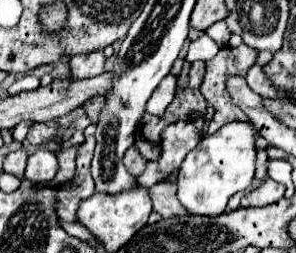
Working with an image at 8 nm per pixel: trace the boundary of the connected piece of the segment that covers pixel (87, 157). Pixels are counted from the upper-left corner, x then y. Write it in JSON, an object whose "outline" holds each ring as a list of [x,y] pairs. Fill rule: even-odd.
{"outline":[[[90,124],[84,130],[85,141],[76,156],[76,178],[64,184],[58,194],[58,216],[64,222],[76,222],[76,210],[80,202],[96,192],[90,171],[96,146],[95,131],[95,124]]]}

